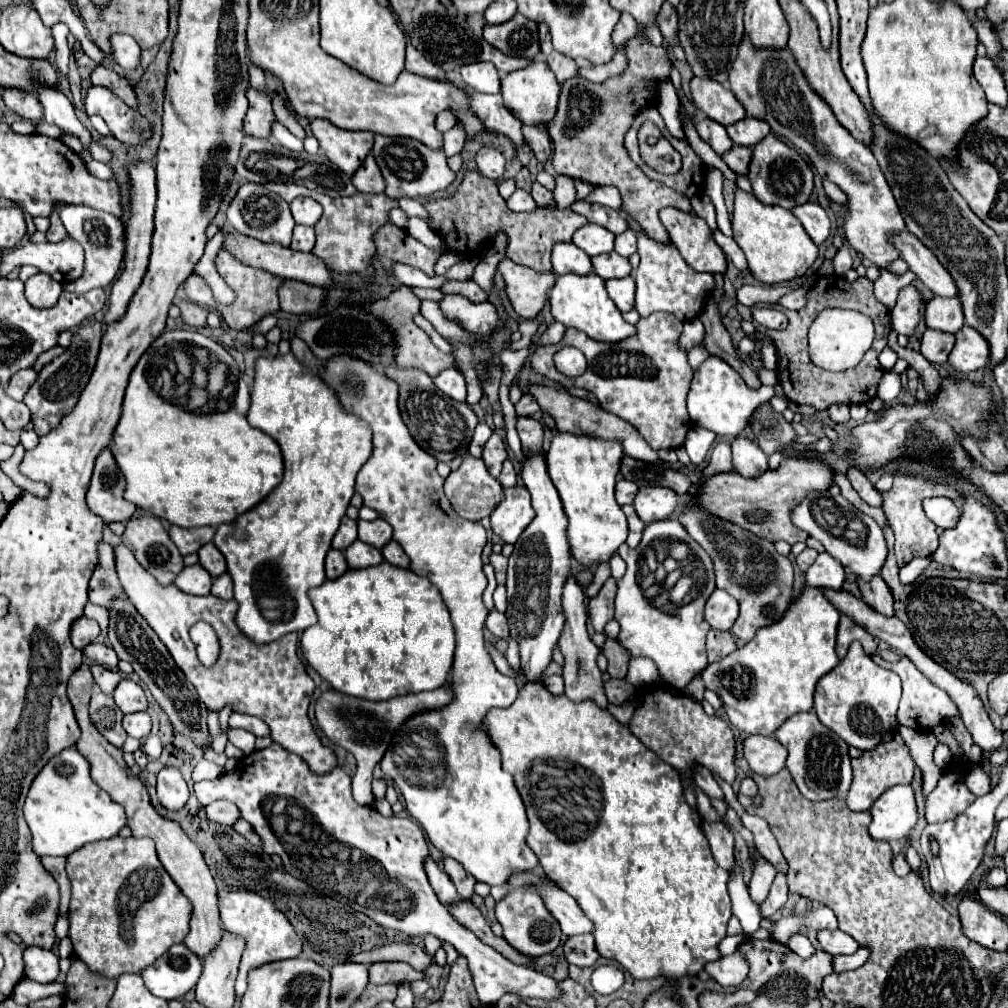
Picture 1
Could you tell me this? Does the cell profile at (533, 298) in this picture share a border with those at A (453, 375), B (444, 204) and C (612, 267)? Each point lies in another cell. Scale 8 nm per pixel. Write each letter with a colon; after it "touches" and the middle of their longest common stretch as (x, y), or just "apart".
A: apart
B: touches (527, 265)
C: apart

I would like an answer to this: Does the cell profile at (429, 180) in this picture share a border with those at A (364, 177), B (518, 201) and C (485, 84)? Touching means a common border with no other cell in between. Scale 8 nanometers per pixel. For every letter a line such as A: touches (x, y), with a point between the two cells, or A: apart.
A: touches (380, 170)
B: apart
C: apart

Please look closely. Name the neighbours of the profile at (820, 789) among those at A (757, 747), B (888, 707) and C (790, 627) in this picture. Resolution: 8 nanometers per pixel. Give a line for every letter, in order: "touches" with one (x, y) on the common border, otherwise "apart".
A: touches (784, 747)
B: touches (830, 728)
C: touches (789, 717)

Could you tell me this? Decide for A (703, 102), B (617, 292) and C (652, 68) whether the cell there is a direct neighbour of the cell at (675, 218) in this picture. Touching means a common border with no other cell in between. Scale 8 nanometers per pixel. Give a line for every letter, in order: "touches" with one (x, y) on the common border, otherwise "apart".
A: apart
B: apart
C: touches (662, 222)

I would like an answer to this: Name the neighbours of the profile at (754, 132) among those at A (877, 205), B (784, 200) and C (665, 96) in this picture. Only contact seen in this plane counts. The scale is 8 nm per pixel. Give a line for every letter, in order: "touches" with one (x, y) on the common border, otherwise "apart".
A: touches (763, 120)
B: touches (762, 139)
C: apart

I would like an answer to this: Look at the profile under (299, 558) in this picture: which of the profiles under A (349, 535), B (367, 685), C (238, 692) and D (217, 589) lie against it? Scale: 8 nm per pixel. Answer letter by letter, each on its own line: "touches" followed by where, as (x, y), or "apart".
A: touches (336, 530)
B: touches (312, 605)
C: touches (248, 637)
D: touches (232, 583)

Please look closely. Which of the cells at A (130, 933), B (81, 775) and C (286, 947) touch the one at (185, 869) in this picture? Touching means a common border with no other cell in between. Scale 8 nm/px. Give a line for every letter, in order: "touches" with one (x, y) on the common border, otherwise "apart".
A: touches (172, 879)
B: touches (101, 787)
C: touches (219, 911)

